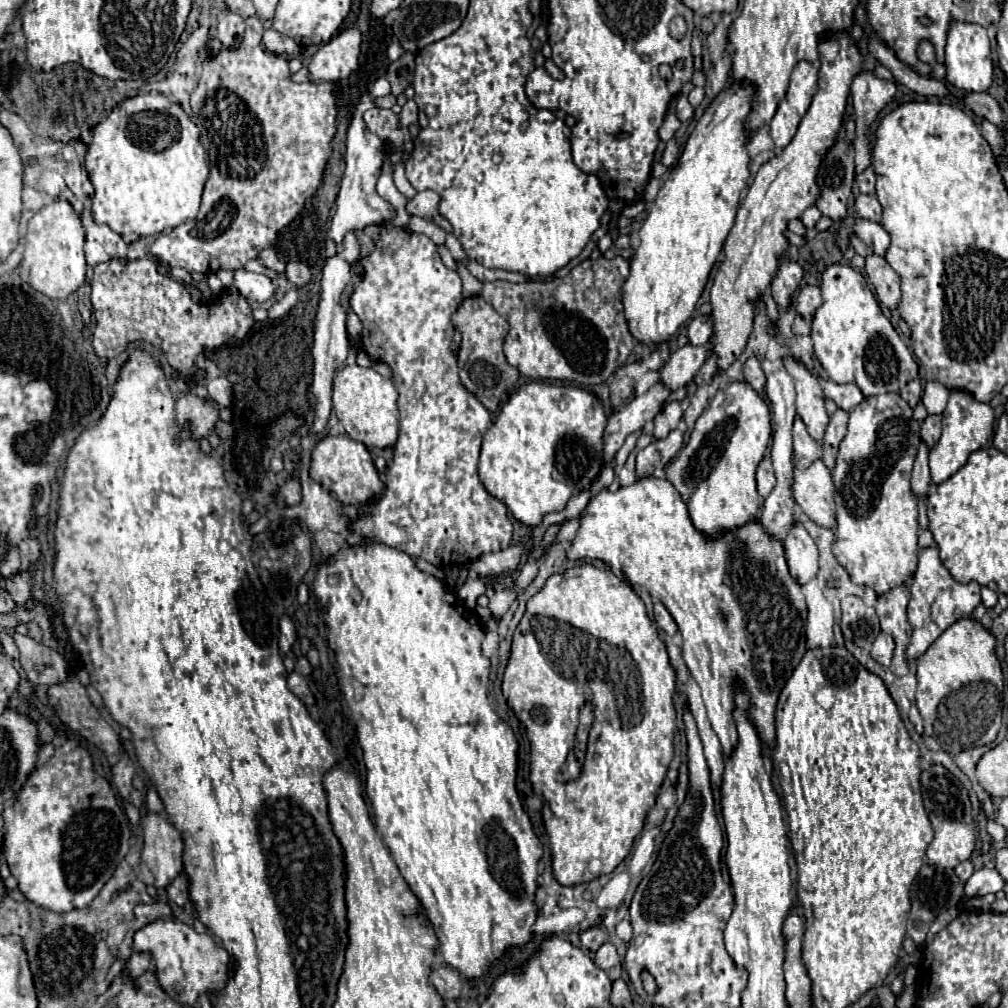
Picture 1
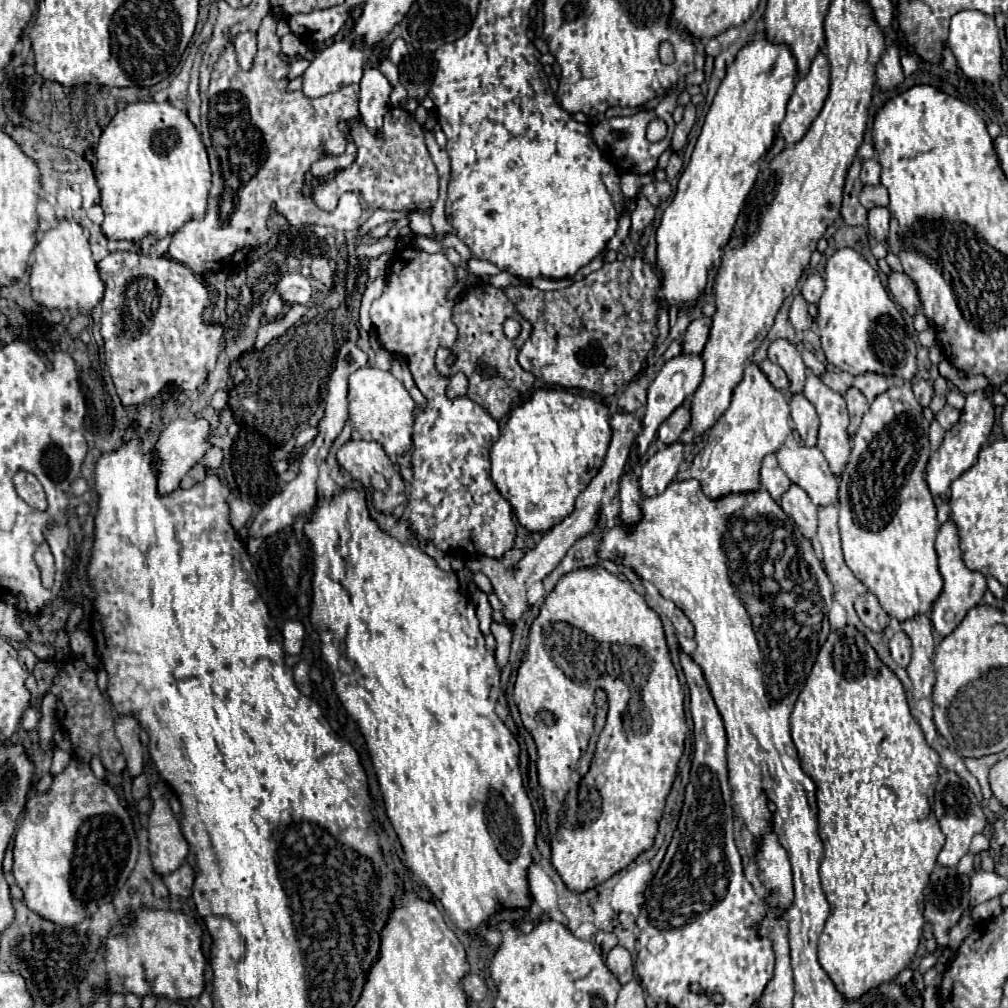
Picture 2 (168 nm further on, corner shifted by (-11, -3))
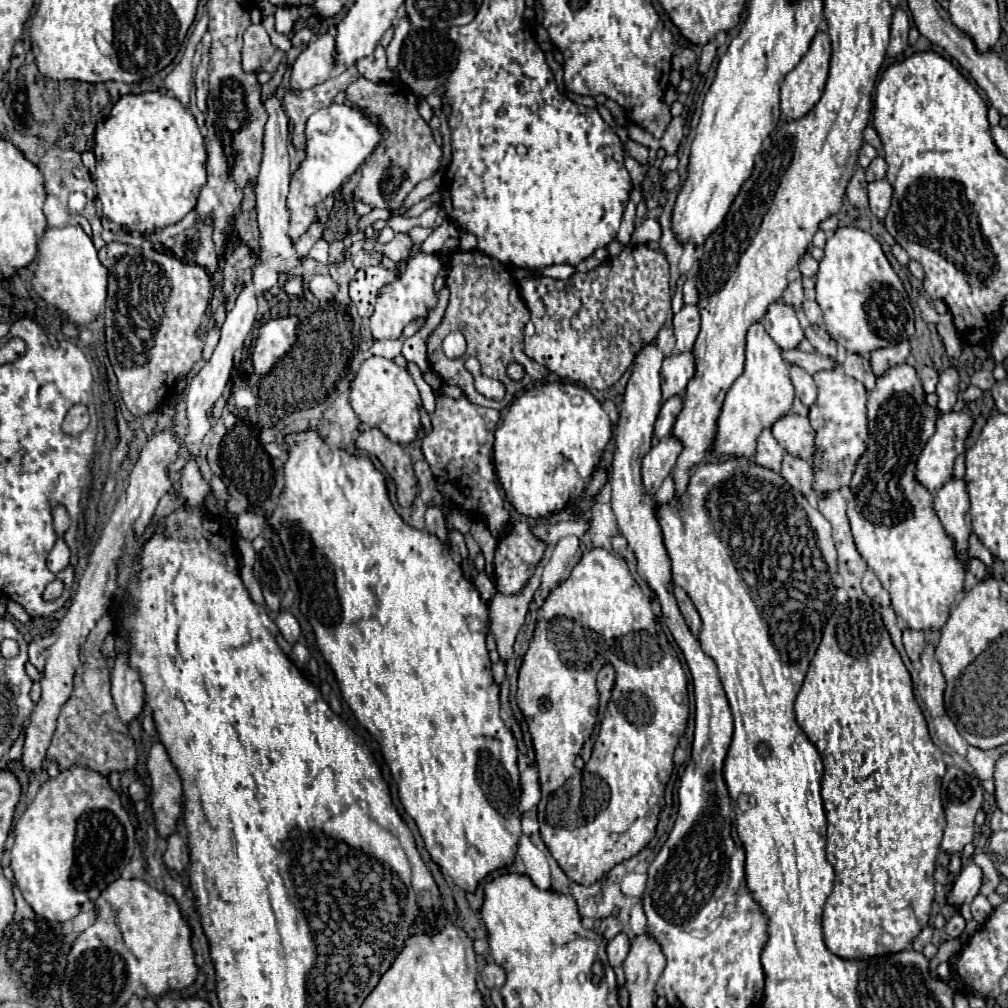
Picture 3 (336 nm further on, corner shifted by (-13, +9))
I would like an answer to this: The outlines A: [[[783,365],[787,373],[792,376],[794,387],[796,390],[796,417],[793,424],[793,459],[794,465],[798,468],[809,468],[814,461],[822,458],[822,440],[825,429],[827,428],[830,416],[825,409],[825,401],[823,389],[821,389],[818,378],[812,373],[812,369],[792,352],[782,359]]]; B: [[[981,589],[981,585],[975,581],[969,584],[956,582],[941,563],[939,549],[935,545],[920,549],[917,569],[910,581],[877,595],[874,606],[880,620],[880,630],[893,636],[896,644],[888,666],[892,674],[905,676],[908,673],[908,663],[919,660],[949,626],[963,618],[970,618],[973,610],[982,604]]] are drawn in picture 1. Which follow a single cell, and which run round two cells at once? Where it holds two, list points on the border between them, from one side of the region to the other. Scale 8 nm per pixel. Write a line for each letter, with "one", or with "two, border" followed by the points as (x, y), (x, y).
A: two, border (796, 417), (799, 418), (808, 433), (819, 441)
B: two, border (907, 584), (906, 618), (910, 635), (904, 658), (908, 662)

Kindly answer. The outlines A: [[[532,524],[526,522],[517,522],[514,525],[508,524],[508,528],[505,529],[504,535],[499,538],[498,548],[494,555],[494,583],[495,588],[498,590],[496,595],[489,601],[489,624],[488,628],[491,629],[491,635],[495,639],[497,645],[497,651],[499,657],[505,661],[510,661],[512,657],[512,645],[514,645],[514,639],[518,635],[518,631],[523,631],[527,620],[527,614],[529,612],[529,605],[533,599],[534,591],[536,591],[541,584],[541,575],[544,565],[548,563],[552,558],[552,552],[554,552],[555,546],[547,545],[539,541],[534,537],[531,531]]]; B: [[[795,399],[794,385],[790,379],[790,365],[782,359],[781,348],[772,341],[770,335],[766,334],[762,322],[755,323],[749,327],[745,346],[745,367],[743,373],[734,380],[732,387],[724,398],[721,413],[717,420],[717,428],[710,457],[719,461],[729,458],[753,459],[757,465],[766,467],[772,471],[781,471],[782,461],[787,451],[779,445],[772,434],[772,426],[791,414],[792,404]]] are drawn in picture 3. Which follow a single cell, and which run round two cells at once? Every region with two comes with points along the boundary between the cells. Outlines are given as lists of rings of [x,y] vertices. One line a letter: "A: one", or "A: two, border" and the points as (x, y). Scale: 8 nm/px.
A: two, border (547, 545), (533, 572), (518, 592), (510, 594), (498, 592)
B: two, border (770, 428), (766, 428), (757, 437), (753, 458)

